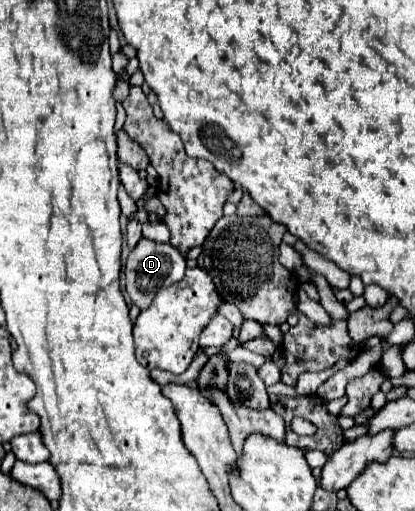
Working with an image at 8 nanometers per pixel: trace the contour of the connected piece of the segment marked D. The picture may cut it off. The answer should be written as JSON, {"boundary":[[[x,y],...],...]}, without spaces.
{"boundary":[[[141,238],[137,242],[137,246],[131,250],[127,264],[125,264],[127,294],[135,306],[145,310],[153,302],[153,298],[161,286],[171,286],[171,284],[179,282],[183,278],[183,274],[185,274],[185,256],[175,246],[171,246],[169,242],[161,244],[161,242]]]}

